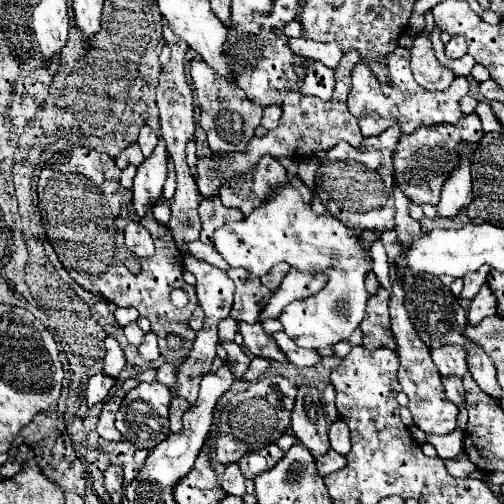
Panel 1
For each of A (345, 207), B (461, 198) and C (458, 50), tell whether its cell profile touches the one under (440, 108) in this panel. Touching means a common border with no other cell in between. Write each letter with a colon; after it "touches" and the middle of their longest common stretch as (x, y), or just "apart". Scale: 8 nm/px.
A: touches (384, 130)
B: apart
C: apart

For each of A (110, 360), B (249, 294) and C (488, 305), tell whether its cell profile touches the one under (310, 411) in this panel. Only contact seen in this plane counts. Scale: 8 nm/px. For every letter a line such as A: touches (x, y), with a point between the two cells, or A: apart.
A: apart
B: apart
C: apart

